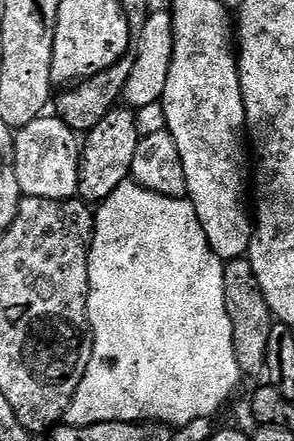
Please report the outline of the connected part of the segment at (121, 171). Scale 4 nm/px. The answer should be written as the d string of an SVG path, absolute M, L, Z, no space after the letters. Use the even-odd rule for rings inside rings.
M114 109L101 122L94 124L94 128L87 131L80 148L79 197L89 204L99 204L106 201L118 184L129 181L134 152L138 152L140 140L135 109Z

